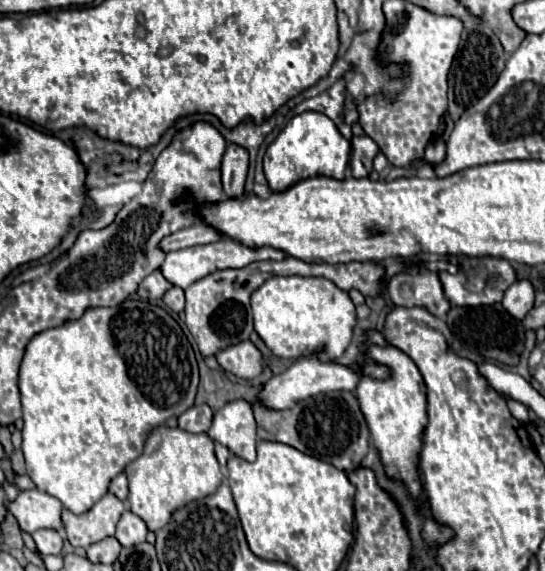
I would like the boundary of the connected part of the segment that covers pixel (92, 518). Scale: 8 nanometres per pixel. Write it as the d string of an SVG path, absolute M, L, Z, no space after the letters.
M105 494L91 510L83 514L73 514L63 510L65 534L71 546L87 548L93 542L99 542L115 534L115 526L125 512L125 504L115 494Z

